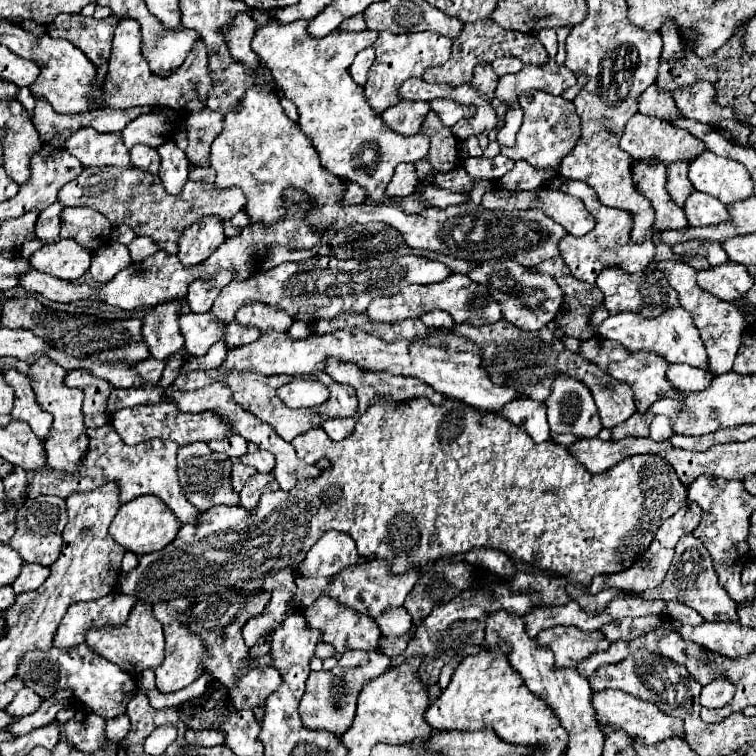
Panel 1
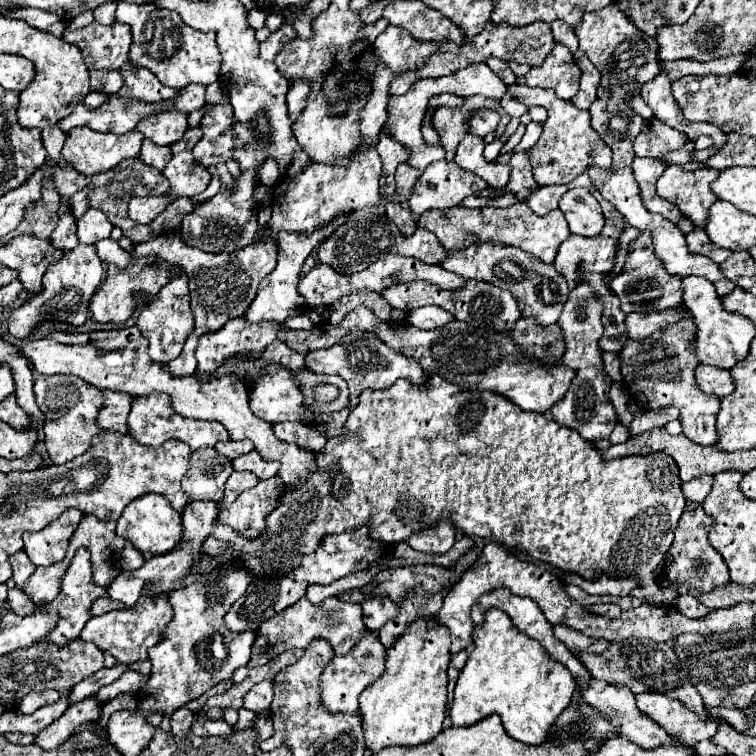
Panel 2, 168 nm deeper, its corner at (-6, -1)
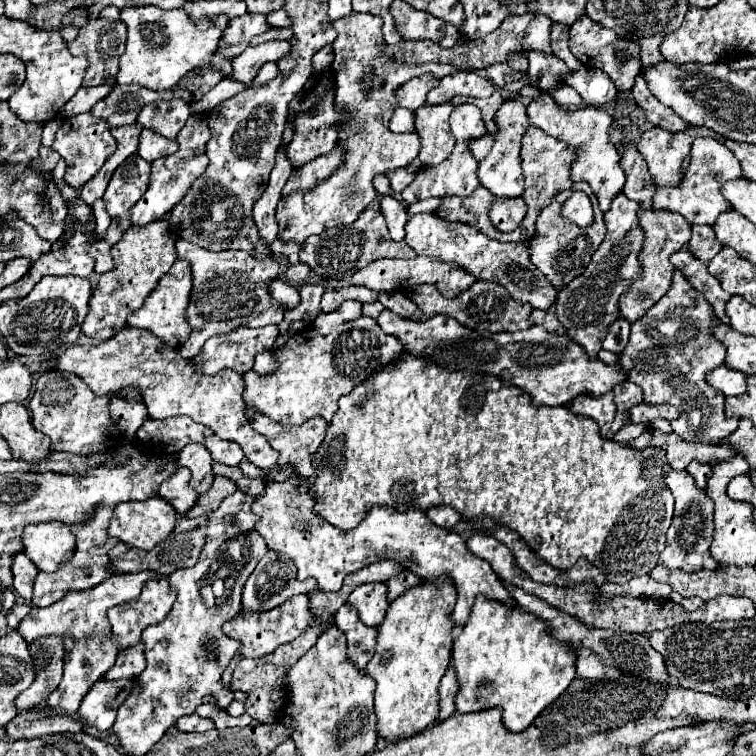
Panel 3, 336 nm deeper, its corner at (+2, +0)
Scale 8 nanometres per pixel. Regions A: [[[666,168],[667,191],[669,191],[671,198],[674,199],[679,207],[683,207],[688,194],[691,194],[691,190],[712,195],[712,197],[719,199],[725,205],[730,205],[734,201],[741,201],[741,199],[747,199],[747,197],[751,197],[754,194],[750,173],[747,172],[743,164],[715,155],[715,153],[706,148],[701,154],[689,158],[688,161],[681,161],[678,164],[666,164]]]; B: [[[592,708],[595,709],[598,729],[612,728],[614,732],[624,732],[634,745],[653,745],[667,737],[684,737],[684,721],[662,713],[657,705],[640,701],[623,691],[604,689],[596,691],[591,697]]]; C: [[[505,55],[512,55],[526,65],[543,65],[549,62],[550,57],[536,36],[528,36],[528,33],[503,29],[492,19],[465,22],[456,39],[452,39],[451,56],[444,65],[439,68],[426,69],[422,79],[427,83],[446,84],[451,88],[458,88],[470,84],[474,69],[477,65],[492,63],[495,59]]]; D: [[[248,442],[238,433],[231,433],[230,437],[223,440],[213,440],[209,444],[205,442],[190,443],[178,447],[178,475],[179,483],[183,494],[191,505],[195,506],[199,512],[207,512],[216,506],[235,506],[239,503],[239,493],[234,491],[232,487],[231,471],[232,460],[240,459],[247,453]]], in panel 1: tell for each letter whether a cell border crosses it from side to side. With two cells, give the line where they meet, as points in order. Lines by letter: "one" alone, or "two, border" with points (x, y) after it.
A: two, border (688, 161), (687, 175), (694, 189)
B: one
C: one
D: two, border (208, 444), (212, 450), (226, 454), (231, 460)

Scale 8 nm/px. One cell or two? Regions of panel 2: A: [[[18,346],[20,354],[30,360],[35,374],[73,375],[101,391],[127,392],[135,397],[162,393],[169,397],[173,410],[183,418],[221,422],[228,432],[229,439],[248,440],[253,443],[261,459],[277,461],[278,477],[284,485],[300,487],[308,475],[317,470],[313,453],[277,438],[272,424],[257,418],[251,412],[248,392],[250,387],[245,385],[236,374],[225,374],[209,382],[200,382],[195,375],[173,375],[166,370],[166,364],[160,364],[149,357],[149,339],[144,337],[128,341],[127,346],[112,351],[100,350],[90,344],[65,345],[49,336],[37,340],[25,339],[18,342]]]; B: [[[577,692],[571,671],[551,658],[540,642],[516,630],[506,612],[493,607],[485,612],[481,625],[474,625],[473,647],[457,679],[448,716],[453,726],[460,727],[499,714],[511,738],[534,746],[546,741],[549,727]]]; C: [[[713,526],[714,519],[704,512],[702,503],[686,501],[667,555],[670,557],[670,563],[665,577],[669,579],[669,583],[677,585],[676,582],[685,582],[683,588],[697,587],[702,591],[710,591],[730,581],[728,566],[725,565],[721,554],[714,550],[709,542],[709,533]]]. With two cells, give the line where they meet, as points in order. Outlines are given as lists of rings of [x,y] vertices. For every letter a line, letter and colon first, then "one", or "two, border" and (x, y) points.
A: one
B: one
C: one

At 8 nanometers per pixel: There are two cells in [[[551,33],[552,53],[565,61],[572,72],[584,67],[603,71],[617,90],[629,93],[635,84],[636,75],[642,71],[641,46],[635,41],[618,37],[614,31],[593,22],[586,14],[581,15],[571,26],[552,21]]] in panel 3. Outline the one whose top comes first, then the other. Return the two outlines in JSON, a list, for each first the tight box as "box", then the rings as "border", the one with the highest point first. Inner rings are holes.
[{"box":[569,14,642,93],"border":[[[586,14],[570,26],[569,49],[577,60],[584,62],[586,68],[607,74],[619,91],[629,93],[635,84],[636,75],[642,71],[641,46],[635,41],[618,37],[614,31],[593,22]]]},{"box":[551,21,584,72],"border":[[[552,21],[551,33],[552,53],[565,61],[565,64],[572,72],[584,68],[584,62],[577,60],[569,49],[570,26]]]}]

